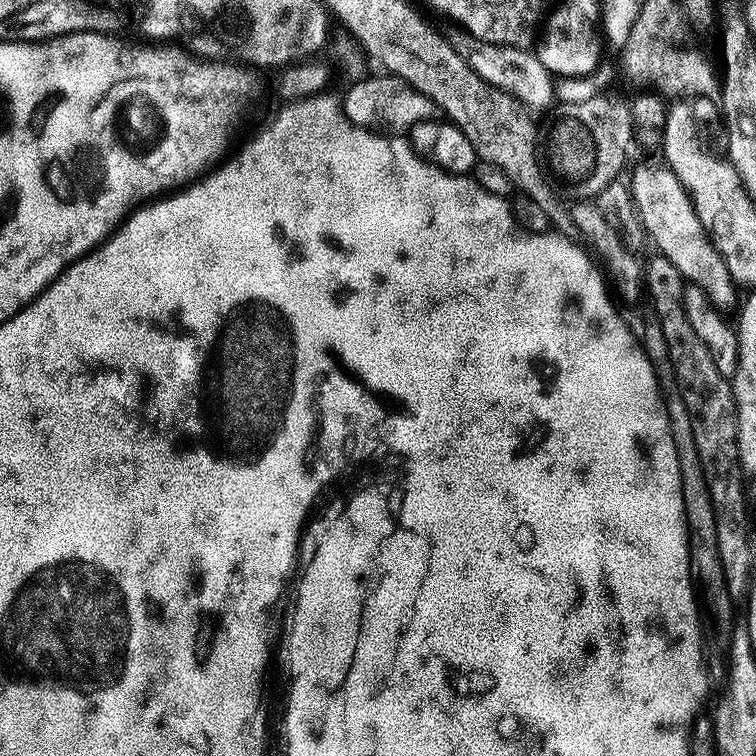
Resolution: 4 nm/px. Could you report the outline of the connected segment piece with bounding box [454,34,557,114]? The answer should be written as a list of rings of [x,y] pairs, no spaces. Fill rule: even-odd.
[[[460,34],[458,38],[455,37],[454,43],[467,59],[470,70],[478,74],[478,78],[490,82],[490,86],[513,96],[529,112],[533,114],[544,112],[551,106],[552,100],[554,104],[557,99],[554,77],[546,70],[546,66],[542,66],[535,51],[514,46],[498,46],[481,40],[475,41],[464,34]]]

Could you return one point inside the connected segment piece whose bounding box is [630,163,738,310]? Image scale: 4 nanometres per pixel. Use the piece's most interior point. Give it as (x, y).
(669, 218)

